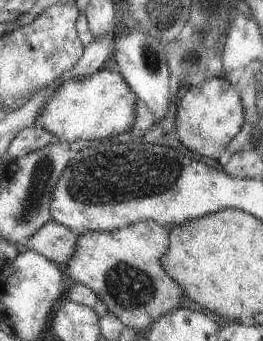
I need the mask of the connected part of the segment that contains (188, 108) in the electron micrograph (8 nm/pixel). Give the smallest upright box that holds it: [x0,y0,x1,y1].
[173,75,244,160]

